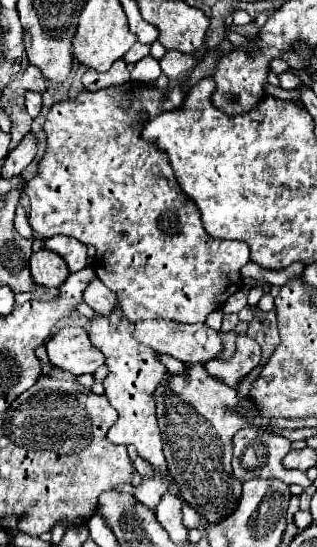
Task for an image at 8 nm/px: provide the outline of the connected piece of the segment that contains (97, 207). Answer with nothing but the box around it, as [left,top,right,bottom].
[22,51,250,323]

